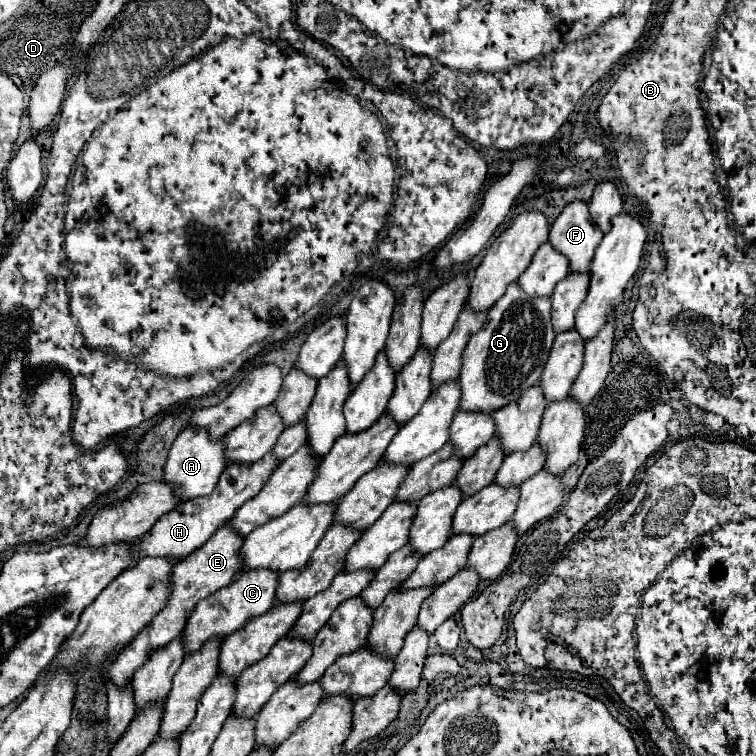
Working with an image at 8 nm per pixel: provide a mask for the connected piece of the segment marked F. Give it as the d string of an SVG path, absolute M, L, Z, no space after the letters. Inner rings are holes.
M574 200L564 206L550 228L550 244L570 260L572 272L588 272L602 230L590 220L588 204Z

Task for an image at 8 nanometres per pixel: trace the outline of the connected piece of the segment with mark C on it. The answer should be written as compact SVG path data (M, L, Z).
M254 568L254 572L242 572L240 576L236 576L236 580L214 592L212 596L208 596L206 600L202 600L198 604L198 608L192 612L190 620L186 622L184 628L184 648L188 654L196 652L198 648L202 648L202 644L214 636L226 638L232 632L238 632L248 620L252 620L254 616L260 616L264 612L268 612L274 606L276 600L276 588L278 588L278 572L270 572L268 568Z

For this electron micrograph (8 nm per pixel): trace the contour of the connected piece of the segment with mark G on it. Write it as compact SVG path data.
M518 282L510 284L498 304L490 308L482 330L472 334L466 344L460 370L462 410L496 412L498 408L518 400L518 396L522 396L526 388L534 386L540 380L540 374L546 366L550 348L556 338L550 310L550 298L542 296L532 300Z

